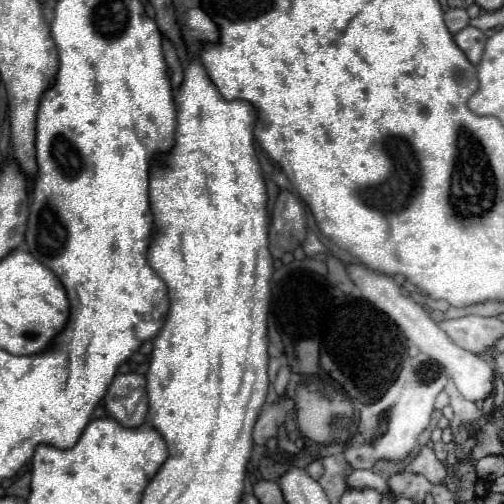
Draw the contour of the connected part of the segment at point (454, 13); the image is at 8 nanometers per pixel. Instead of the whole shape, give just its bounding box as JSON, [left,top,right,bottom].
[445,8,469,34]

